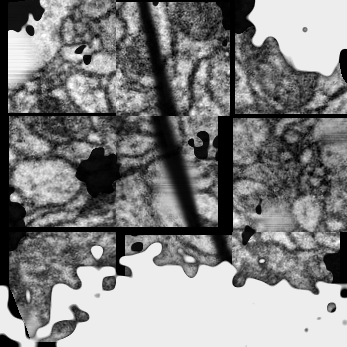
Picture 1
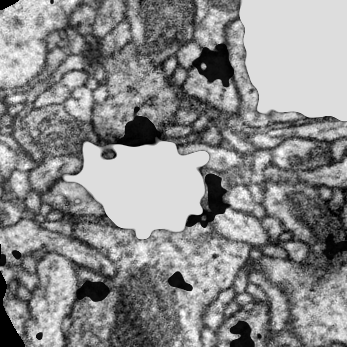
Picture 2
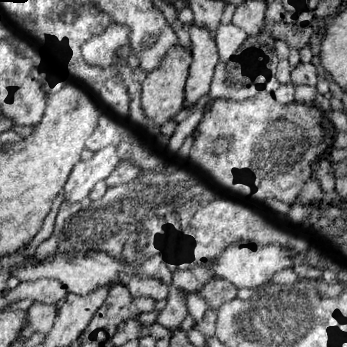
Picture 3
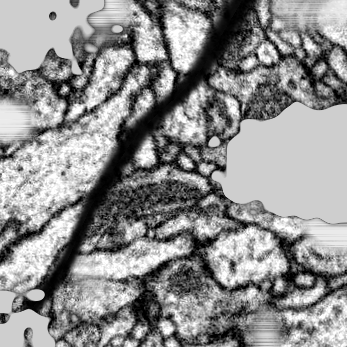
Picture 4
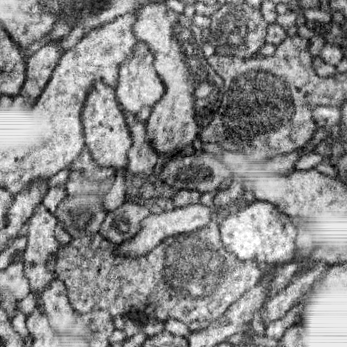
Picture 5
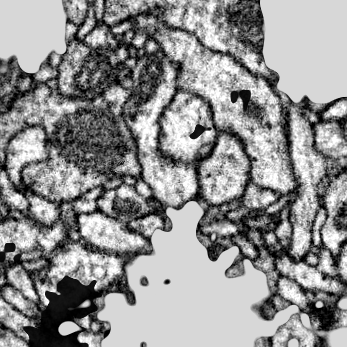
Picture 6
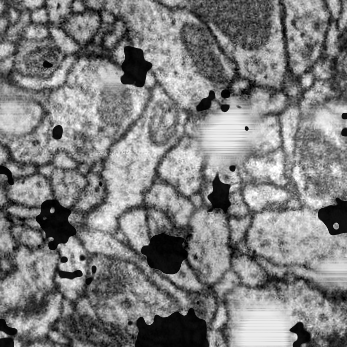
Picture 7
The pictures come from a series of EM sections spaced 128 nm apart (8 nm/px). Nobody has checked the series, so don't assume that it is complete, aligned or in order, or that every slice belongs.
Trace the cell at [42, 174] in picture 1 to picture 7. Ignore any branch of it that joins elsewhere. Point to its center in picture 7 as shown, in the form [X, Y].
[129, 168]

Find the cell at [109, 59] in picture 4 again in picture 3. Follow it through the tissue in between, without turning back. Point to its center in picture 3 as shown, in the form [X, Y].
[100, 51]

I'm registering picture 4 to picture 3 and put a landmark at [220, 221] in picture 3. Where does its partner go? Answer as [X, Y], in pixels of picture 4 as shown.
[192, 228]

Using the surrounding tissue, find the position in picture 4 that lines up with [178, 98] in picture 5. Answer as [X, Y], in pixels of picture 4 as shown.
[185, 113]

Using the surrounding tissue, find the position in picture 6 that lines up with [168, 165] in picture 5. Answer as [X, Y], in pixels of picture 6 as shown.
[170, 197]

